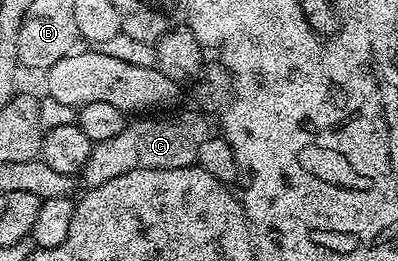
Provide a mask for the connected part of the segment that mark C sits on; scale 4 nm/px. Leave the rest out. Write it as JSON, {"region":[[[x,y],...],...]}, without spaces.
{"region":[[[182,111],[179,115],[162,113],[158,115],[159,119],[138,117],[134,119],[135,123],[134,120],[127,122],[126,128],[117,137],[95,143],[80,176],[81,186],[83,183],[86,189],[99,187],[112,181],[112,177],[120,177],[120,173],[132,173],[132,169],[180,169],[195,166],[200,145],[204,145],[208,130],[207,116],[194,111]]]}

